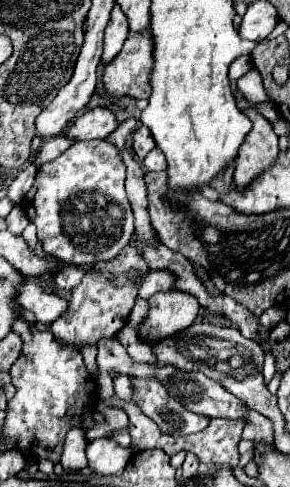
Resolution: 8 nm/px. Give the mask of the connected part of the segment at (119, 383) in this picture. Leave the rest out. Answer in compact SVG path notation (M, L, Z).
M118 375L114 379L114 393L124 399L124 401L130 401L134 403L134 393L132 393L132 383L130 383L130 377L126 375Z

